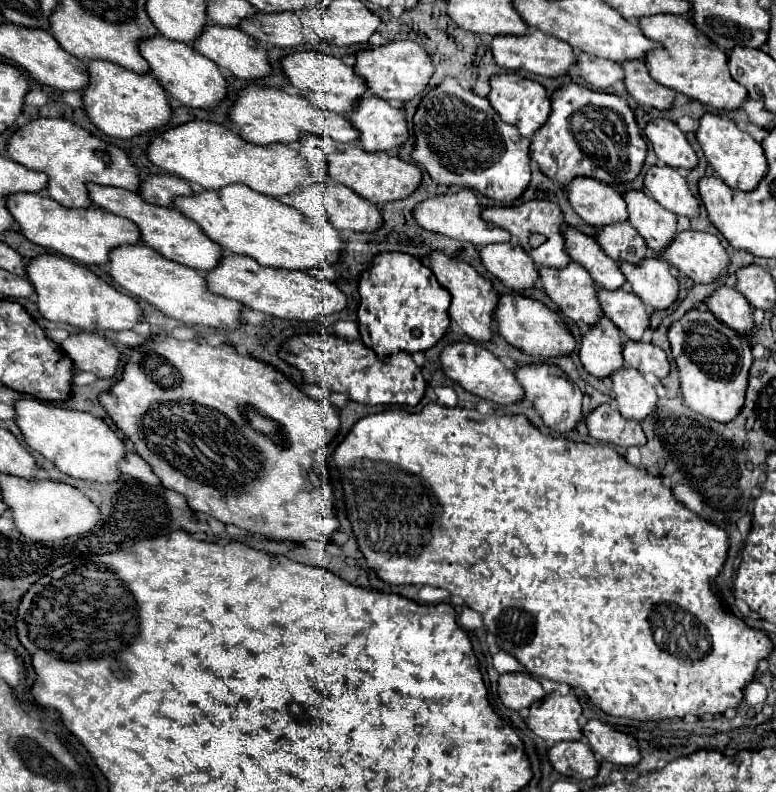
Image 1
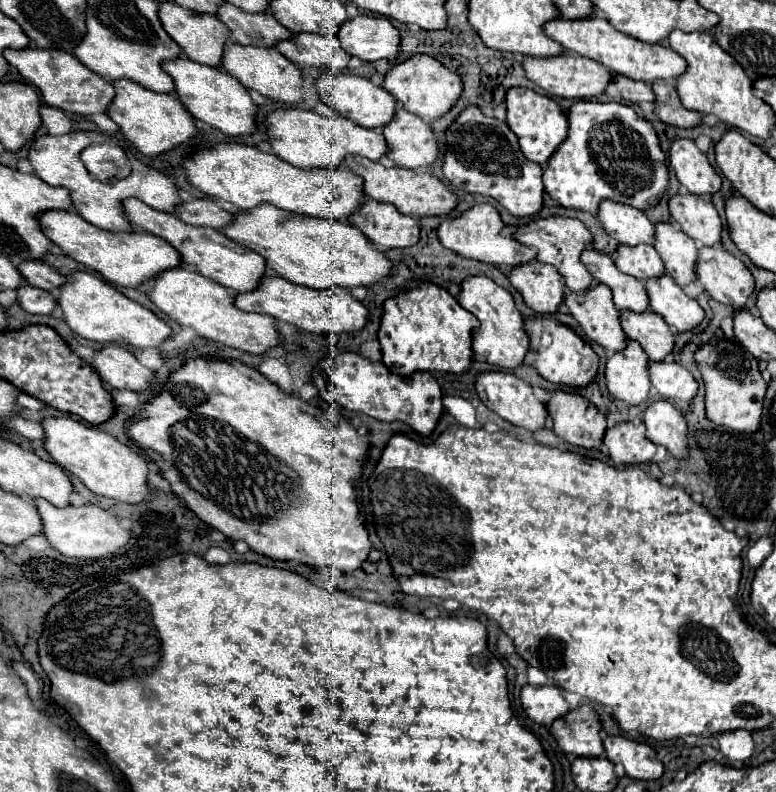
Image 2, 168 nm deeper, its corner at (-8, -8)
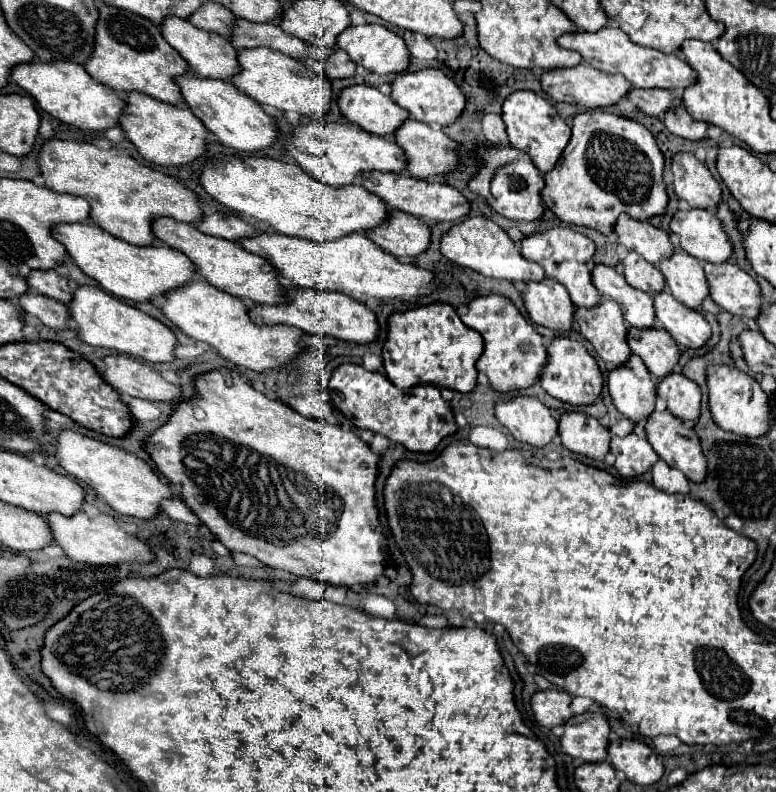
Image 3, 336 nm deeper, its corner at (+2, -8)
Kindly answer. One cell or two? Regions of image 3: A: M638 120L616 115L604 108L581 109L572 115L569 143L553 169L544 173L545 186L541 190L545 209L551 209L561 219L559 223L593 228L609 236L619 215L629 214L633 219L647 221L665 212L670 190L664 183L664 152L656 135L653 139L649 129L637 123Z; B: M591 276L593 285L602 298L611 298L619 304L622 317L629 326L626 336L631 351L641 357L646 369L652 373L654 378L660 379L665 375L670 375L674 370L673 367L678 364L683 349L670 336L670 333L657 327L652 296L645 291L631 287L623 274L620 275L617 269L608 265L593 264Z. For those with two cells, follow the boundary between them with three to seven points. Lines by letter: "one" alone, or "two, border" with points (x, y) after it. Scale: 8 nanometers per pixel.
A: one
B: two, border (629, 327), (643, 328), (656, 327)

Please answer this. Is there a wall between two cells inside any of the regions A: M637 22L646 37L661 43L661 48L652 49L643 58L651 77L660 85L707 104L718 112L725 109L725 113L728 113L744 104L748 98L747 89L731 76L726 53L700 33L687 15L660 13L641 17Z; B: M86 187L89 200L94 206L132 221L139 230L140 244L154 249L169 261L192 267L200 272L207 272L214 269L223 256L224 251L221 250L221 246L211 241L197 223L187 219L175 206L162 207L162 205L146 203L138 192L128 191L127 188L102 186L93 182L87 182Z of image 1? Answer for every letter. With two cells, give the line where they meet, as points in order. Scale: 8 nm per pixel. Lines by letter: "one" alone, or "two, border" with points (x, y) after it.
A: one
B: one

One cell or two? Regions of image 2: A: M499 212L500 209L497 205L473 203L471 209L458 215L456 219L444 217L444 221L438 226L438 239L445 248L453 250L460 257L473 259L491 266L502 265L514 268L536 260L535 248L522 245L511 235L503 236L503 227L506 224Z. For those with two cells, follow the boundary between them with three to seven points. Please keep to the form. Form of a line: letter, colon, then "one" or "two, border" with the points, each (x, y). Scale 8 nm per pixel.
A: one

